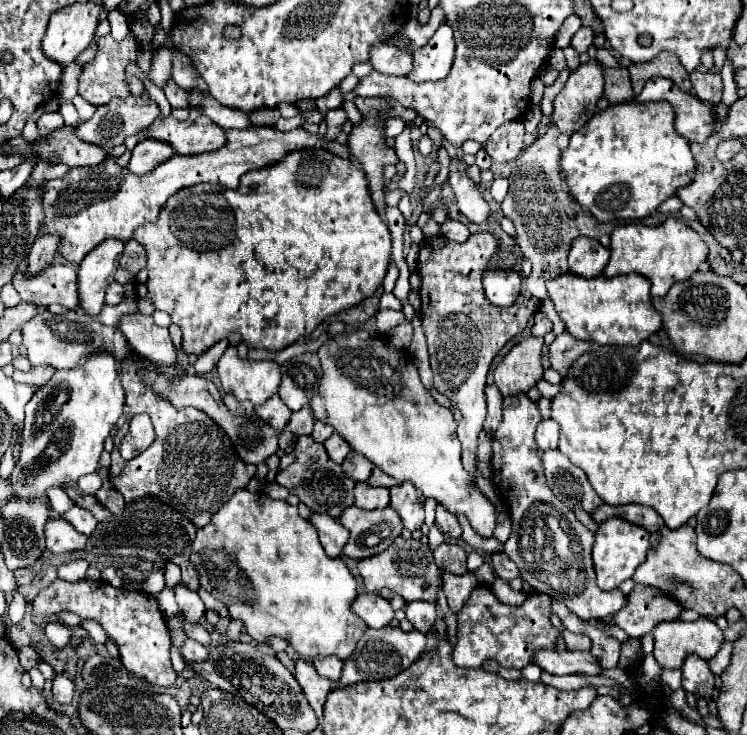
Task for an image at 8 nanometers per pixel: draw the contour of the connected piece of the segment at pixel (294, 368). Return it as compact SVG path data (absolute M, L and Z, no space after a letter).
M302 353L280 365L282 383L278 389L280 399L292 409L298 411L318 395L318 385L322 369L316 353Z

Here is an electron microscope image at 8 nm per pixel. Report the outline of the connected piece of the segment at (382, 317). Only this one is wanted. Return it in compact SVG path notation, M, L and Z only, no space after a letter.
M384 309L384 311L380 311L376 315L376 327L378 327L378 331L382 335L388 333L388 331L392 331L402 321L404 321L404 313L400 313L400 311L388 311L388 309Z

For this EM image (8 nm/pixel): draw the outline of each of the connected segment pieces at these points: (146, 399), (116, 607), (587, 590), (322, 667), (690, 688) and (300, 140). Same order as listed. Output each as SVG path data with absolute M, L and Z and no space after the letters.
M138 353L128 355L128 361L122 361L122 385L126 389L126 405L128 417L138 413L146 413L152 417L156 429L156 441L138 457L124 461L118 453L118 445L126 435L128 421L118 429L114 437L112 465L110 465L110 483L124 495L126 503L140 501L144 495L154 495L160 501L172 505L176 511L184 513L194 525L204 527L210 523L210 517L238 491L246 489L248 481L256 475L256 465L248 465L234 451L230 437L224 433L220 425L216 425L204 411L194 407L176 409L170 401L162 399L154 393L142 379L140 371L144 365L154 365L160 375L174 381L176 377L184 377L186 369L176 363L172 367L156 365L140 357Z
M56 579L50 587L42 589L32 601L34 615L48 617L48 615L56 615L62 609L68 609L80 615L82 619L90 617L98 621L104 627L106 635L118 645L120 661L130 675L144 679L148 685L154 687L174 685L176 671L170 663L170 631L162 611L158 609L158 601L152 595L126 593L122 589L112 587L106 581L82 579L78 583L68 583Z
M522 393L520 397L504 397L502 421L492 437L492 481L508 505L512 533L504 543L504 553L518 565L522 577L540 593L562 601L580 619L608 619L626 605L626 595L620 589L596 589L592 567L594 533L586 529L550 489L544 477L542 461L534 441L536 425L540 423L538 405Z
M314 657L312 659L312 665L314 669L328 677L330 681L338 681L340 679L340 673L342 673L342 661L338 657Z
M698 655L686 657L682 665L682 687L696 697L710 697L714 691L714 675Z
M338 107L334 111L328 111L326 119L328 129L322 137L306 129L292 129L288 133L282 133L274 127L228 129L226 143L218 151L188 157L174 155L158 165L152 173L146 173L142 177L128 173L128 167L116 165L114 157L108 157L96 167L70 169L68 175L46 183L46 193L42 195L42 203L46 209L42 233L58 233L62 237L58 247L60 255L68 263L78 265L96 245L106 239L130 241L134 229L142 223L154 223L166 201L180 189L192 187L196 183L216 183L228 189L236 189L240 177L252 169L274 165L284 155L294 151L314 149L320 141L332 143L342 131L342 125L348 121L348 117L344 109Z

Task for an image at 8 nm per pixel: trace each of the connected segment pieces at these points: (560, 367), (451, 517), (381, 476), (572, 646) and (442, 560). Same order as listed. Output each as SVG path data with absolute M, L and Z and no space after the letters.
M564 331L562 335L558 335L550 343L548 349L550 349L550 365L552 365L552 369L556 369L562 377L566 377L572 361L576 361L576 357L584 355L586 351L590 351L592 343L574 339L568 331Z
M442 505L436 507L436 525L442 533L446 533L454 539L460 539L460 535L462 535L462 529L460 529L460 523L458 523L456 515L448 513L448 509L444 509Z
M374 467L372 477L368 479L368 485L372 485L372 487L394 487L394 485L398 485L398 481L392 479L392 477L388 477L388 475L386 475L384 471L380 471L378 467Z
M564 631L562 637L566 641L566 649L570 649L570 651L588 651L592 647L590 637L586 637L586 635L574 635L570 631Z
M442 543L434 551L434 559L436 559L436 565L442 567L442 569L446 569L446 571L452 571L456 575L468 573L468 567L466 567L466 551L460 549L458 545Z

